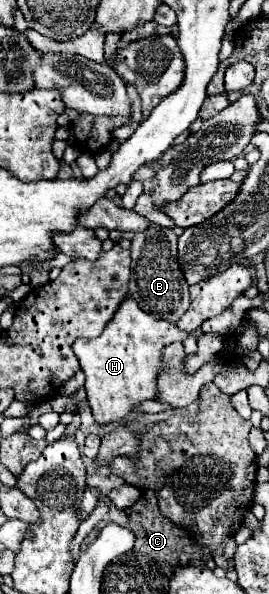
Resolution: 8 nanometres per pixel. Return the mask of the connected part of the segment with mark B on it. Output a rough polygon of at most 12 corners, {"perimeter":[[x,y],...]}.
{"perimeter":[[156,223],[134,233],[130,293],[176,323],[190,305],[178,237]]}

